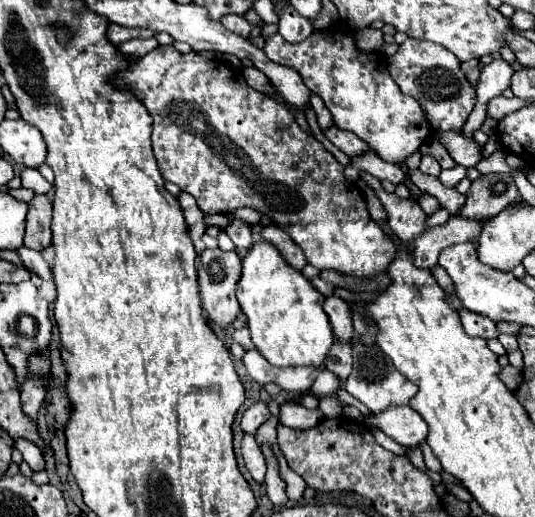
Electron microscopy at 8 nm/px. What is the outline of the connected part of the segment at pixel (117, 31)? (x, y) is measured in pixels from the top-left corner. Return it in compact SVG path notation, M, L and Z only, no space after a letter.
M109 24L109 40L113 44L121 44L121 42L127 42L131 38L151 38L155 36L157 32L155 30L149 30L149 28L125 28L125 26L119 26L119 24Z

